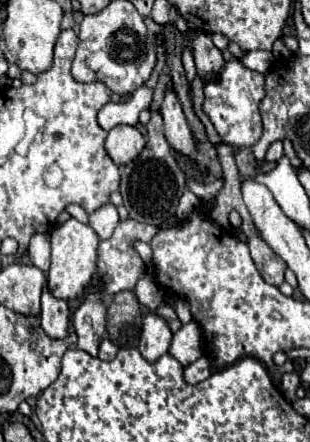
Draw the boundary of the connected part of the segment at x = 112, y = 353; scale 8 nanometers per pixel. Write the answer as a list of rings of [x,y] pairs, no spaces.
[[[108,338],[106,340],[102,340],[102,344],[100,344],[100,354],[98,354],[98,358],[100,360],[112,360],[115,358],[118,353],[119,348],[114,346]]]

